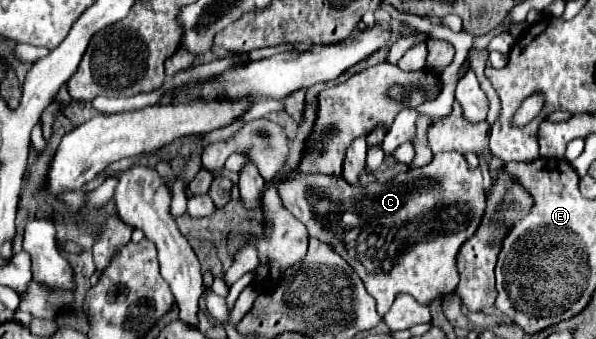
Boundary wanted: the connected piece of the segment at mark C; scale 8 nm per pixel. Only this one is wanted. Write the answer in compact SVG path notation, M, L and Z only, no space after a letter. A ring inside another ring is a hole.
M266 118L246 122L232 138L222 142L222 150L212 150L212 144L206 146L202 150L202 168L216 174L224 168L224 162L230 154L248 156L256 164L262 178L268 184L276 186L282 206L308 228L308 234L330 244L354 268L354 272L362 278L368 294L376 300L376 308L380 316L384 316L390 310L398 294L410 294L420 304L428 306L434 298L446 298L456 288L458 250L468 238L476 234L486 210L482 172L480 168L470 170L462 154L458 152L434 154L432 162L422 168L414 168L394 176L392 180L374 182L368 186L348 184L344 178L324 176L324 174L302 174L302 172L282 174L282 166L288 160L288 138L282 126Z

